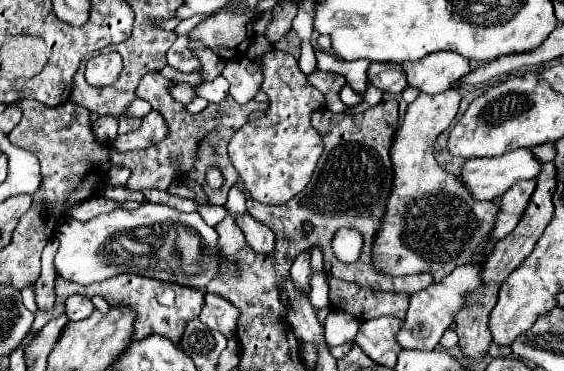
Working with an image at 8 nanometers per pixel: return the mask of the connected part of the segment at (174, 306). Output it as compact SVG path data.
M118 274L100 284L90 284L90 286L80 286L80 284L74 284L74 282L68 282L60 276L56 276L54 290L56 290L54 308L52 310L36 310L36 322L34 322L32 330L40 330L48 320L64 314L66 296L72 296L72 294L96 296L96 294L100 294L110 306L112 304L128 306L136 312L132 340L142 340L154 332L154 334L162 334L162 336L174 340L174 344L180 344L182 328L186 326L186 320L192 320L194 316L198 316L200 308L204 304L204 292L194 292L194 288L182 288L178 284L164 284L160 280L152 280L152 278L144 278L144 276L136 276L136 274Z

